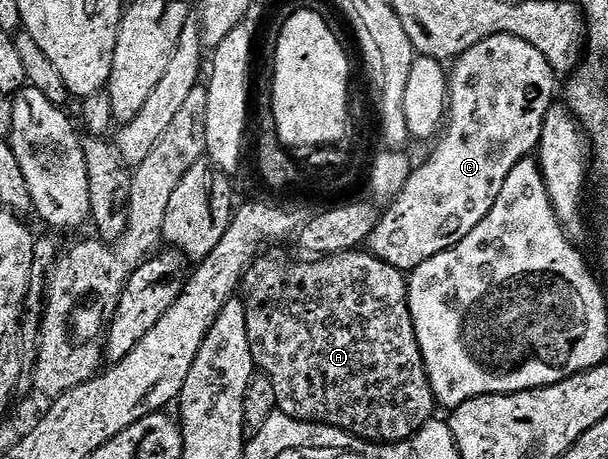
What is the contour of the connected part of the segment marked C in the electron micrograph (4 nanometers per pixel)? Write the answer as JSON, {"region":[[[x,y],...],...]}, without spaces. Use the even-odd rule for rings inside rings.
{"region":[[[489,37],[454,60],[447,80],[447,114],[434,144],[435,152],[412,170],[409,181],[388,206],[392,207],[380,214],[379,224],[369,240],[370,254],[399,271],[410,273],[417,265],[437,257],[437,253],[445,253],[469,237],[469,233],[481,225],[489,209],[493,209],[505,185],[505,177],[513,173],[513,165],[538,148],[545,113],[549,113],[556,102],[555,82],[557,76],[549,61],[545,61],[545,56],[537,53],[529,41],[521,41],[521,37]]]}

